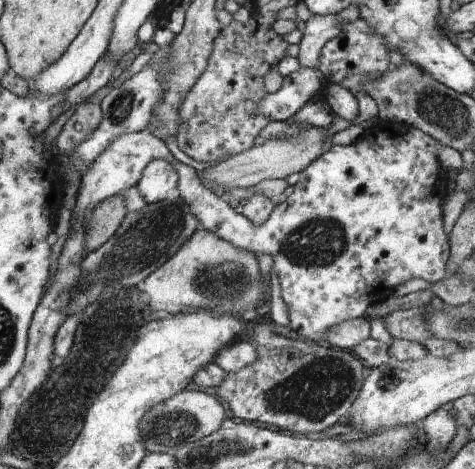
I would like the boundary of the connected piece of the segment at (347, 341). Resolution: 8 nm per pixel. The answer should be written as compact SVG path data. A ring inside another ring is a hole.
M354 318L341 324L336 324L326 334L326 343L339 349L353 350L360 342L370 337L370 320Z

